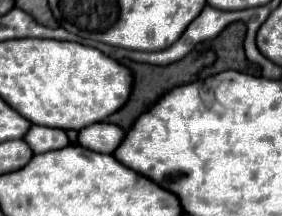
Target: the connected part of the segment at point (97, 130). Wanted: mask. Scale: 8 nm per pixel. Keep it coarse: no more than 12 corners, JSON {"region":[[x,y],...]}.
{"region":[[109,122],[81,128],[77,144],[113,154],[125,132]]}

